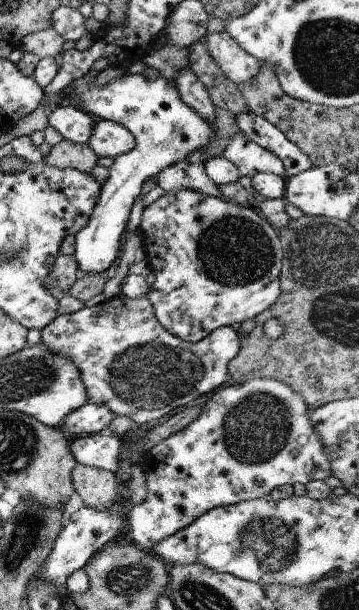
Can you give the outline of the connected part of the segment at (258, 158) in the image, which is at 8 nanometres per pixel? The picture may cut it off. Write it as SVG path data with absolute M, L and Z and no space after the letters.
M239 130L227 139L227 145L222 153L238 169L239 175L251 178L256 173L273 173L283 177L282 163L267 149L249 141Z

